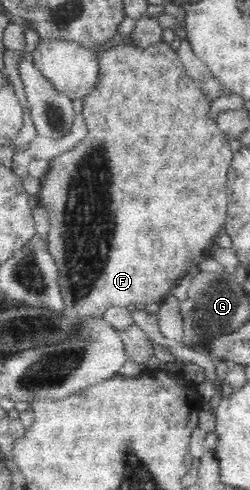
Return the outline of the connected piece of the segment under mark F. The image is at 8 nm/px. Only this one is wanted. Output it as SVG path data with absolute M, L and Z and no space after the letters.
M161 42L144 51L124 45L114 49L105 47L98 50L98 60L101 62L100 72L102 72L98 89L83 101L83 117L89 134L74 149L50 162L49 172L41 181L41 190L38 195L39 205L46 210L50 220L48 248L56 266L56 284L63 300L63 309L67 313L75 313L82 319L102 318L109 307L160 304L168 291L174 287L176 279L186 274L187 268L196 264L204 266L210 258L209 249L214 244L216 233L227 220L226 185L233 159L229 141L218 130L215 120L210 117L210 102L188 78L182 62L170 45Z

